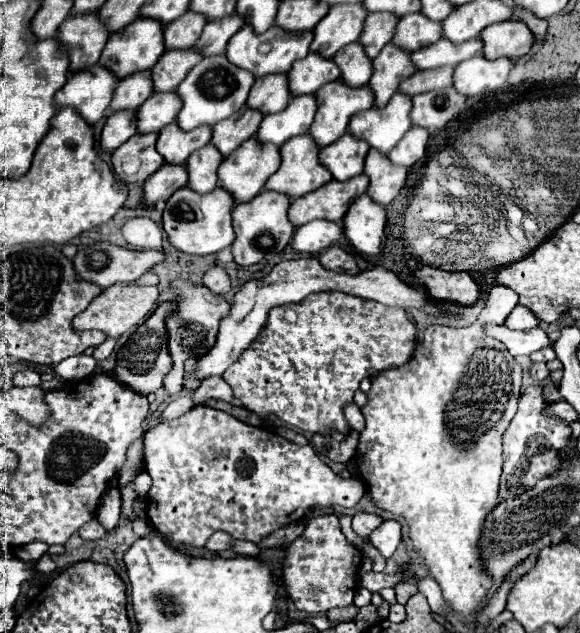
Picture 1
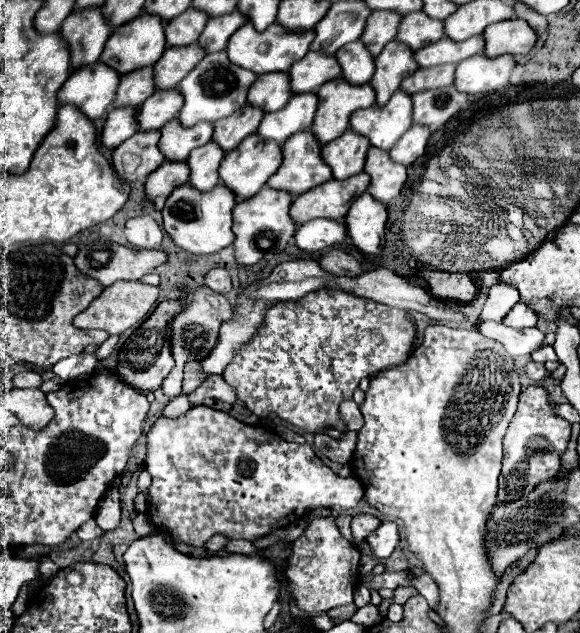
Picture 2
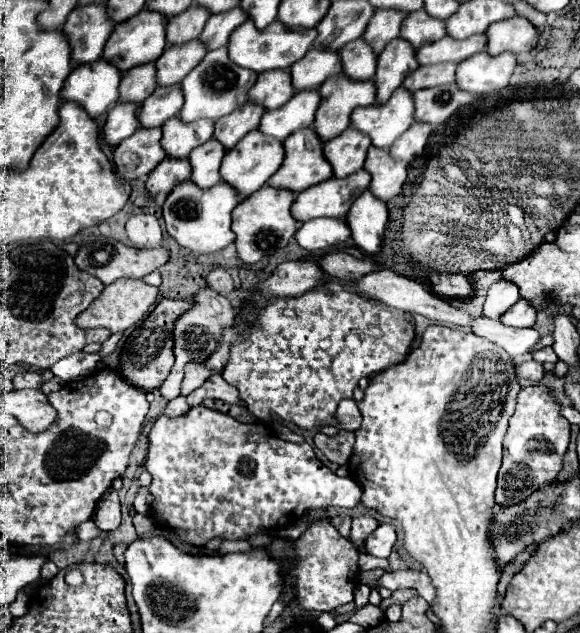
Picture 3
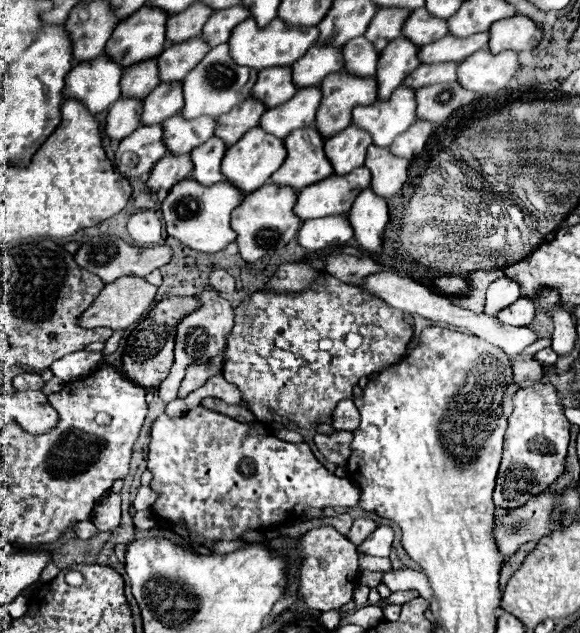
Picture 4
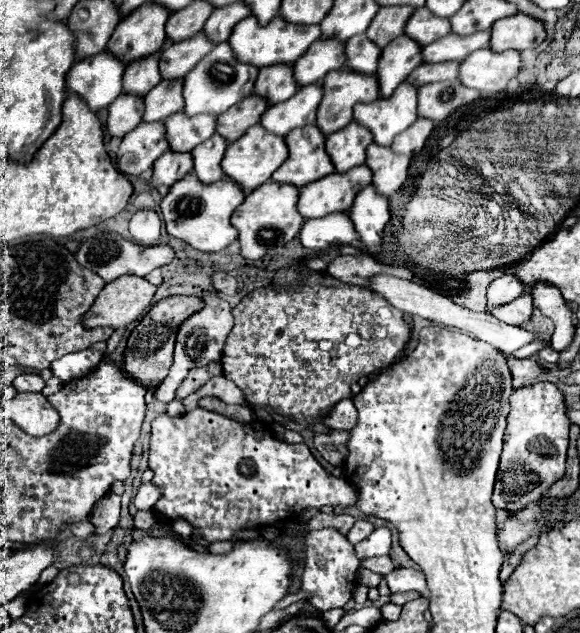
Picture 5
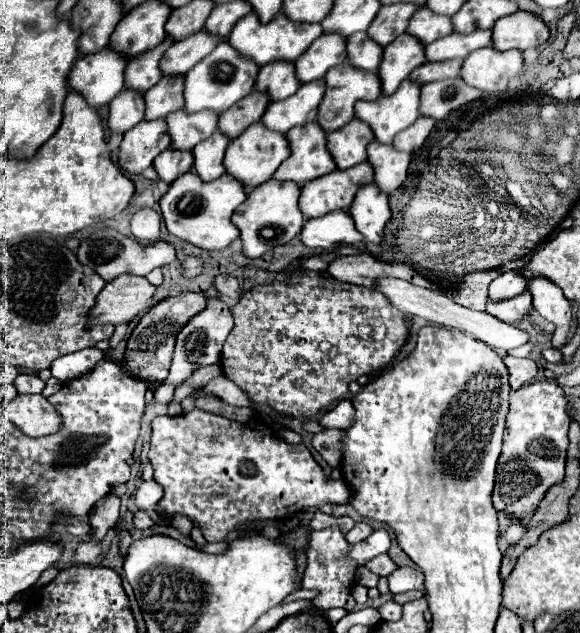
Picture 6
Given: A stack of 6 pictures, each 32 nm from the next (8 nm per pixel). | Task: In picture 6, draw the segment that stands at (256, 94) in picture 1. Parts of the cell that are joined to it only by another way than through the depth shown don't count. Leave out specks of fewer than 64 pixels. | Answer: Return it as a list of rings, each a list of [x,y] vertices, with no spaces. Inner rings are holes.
[[[276,62],[276,66],[262,66],[256,90],[266,94],[270,102],[286,100],[288,96],[296,94],[300,82],[296,82],[294,76],[294,62]]]

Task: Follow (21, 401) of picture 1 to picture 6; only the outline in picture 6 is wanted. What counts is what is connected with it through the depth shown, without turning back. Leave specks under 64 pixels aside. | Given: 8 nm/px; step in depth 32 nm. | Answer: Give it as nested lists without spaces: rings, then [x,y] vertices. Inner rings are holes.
[[[18,394],[6,404],[4,414],[28,436],[48,436],[60,428],[60,414],[42,394]]]

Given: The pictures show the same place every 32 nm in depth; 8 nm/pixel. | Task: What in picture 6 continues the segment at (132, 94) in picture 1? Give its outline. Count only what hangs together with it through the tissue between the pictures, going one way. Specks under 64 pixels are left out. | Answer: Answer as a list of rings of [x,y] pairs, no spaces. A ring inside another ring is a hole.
[[[166,38],[160,46],[156,46],[156,50],[152,50],[152,54],[144,54],[144,58],[136,58],[136,62],[128,62],[124,72],[124,88],[144,94],[154,84],[158,84],[162,78],[158,62],[164,50],[168,50],[172,44],[174,44],[172,38]]]

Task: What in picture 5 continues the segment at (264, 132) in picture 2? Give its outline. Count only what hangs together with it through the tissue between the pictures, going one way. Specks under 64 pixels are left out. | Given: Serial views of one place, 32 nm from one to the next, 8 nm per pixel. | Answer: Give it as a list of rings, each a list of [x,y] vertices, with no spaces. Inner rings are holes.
[[[304,86],[288,102],[280,106],[270,106],[260,118],[260,124],[276,136],[286,136],[294,128],[304,128],[314,124],[316,110],[322,100],[322,86]]]

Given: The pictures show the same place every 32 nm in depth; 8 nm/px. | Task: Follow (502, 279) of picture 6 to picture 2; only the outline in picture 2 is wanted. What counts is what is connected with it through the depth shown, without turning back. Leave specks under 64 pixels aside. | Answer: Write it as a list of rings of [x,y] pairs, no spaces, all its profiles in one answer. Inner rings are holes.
[[[502,282],[500,284],[494,284],[488,292],[488,300],[484,304],[484,310],[480,314],[480,318],[486,318],[486,320],[502,320],[518,302],[518,294],[516,290],[512,290],[512,286],[504,286]]]

